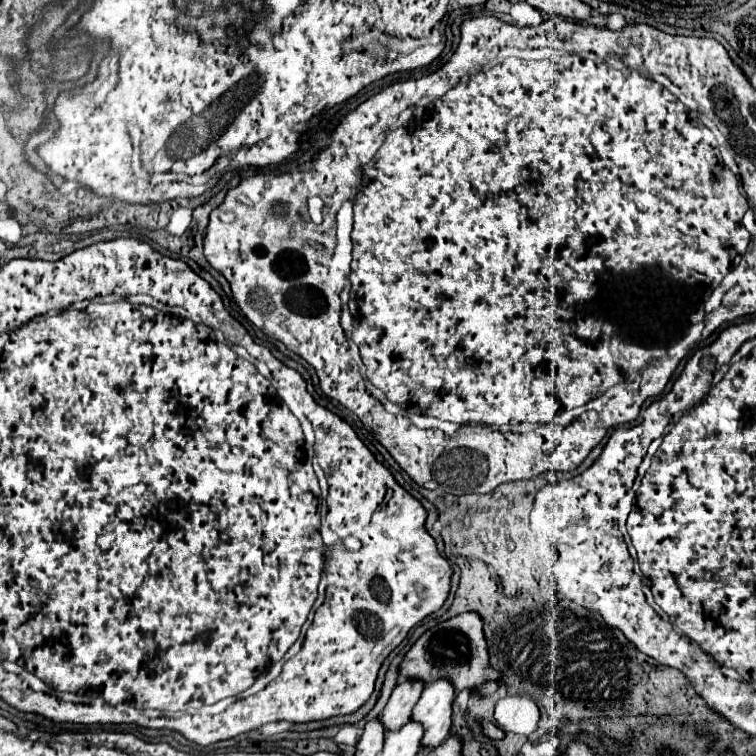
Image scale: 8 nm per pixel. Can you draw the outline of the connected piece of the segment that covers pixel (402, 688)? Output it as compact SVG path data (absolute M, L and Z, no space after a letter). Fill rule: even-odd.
M399 683L393 689L389 703L381 713L381 723L385 727L385 733L397 731L411 721L411 709L421 697L421 689L423 689L423 683Z

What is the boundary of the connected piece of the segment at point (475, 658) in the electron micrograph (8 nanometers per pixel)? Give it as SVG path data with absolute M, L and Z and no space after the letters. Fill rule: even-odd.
M473 611L461 613L423 633L409 649L409 653L403 657L399 665L399 679L423 681L425 685L437 679L447 679L455 687L455 693L463 689L477 691L477 687L487 681L497 683L501 677L497 671L489 669L489 653L487 653L487 641L483 635L481 617Z

